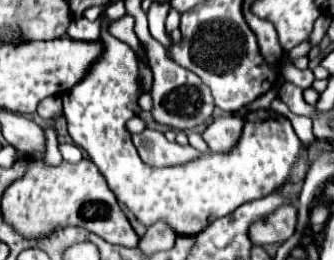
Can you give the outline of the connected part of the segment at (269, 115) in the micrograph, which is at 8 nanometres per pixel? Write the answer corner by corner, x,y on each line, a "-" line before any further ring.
104,22
102,36
100,36
100,40
104,42
104,56
94,64
94,68
86,74
86,78
78,86
74,86
70,92
66,92
62,96
64,116
68,120
68,132
74,140
74,144
80,146
88,154
88,158
98,166
100,174
106,178
106,182
108,182
110,190
116,194
118,202
126,204
144,226
150,226
156,220
164,220
170,224
170,228
176,234
196,236
208,224
212,224
216,218
222,218
222,216
234,212
238,206
258,200
262,196
268,196
272,190
276,190
278,186
282,186
286,182
304,180
306,170
308,170
306,168
308,156
304,152
300,152
300,140
298,140
290,120
276,114
274,110
248,112
242,138
240,138
238,146
228,154
206,152
200,160
194,160
184,166
148,168
140,160
140,156
132,144
132,136
126,130
126,122
136,115
135,112
138,112
138,98
142,94
136,88
138,86
136,84
138,60
136,60
134,50
128,44
120,42
118,38
114,38
106,32
108,24
110,22

